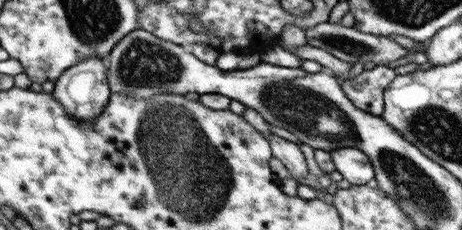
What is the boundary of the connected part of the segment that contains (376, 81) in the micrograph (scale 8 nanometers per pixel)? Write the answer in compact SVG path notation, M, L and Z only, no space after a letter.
M376 65L369 71L364 70L355 78L345 78L341 85L343 92L356 107L381 114L384 111L385 89L396 75L396 72L387 65Z

